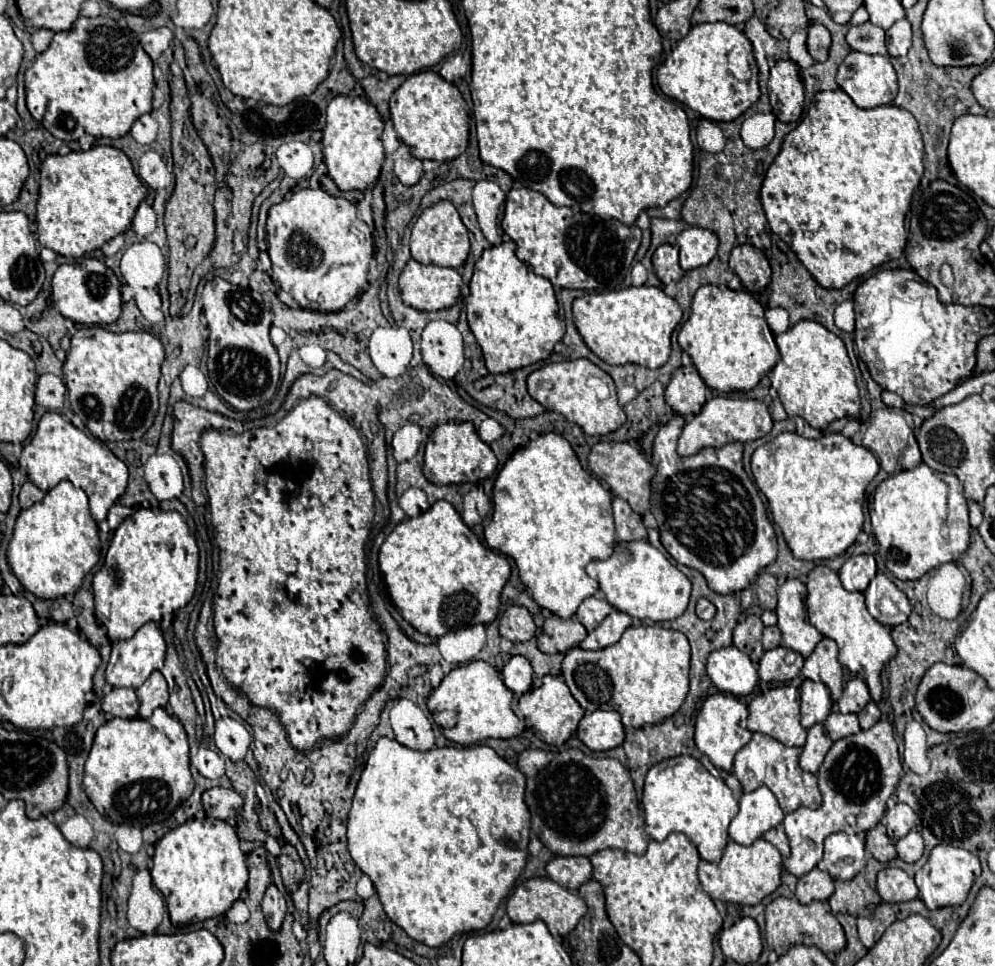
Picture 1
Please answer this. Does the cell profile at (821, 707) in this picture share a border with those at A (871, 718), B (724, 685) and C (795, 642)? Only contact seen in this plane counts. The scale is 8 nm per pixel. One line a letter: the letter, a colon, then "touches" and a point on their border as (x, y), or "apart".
A: apart
B: apart
C: apart

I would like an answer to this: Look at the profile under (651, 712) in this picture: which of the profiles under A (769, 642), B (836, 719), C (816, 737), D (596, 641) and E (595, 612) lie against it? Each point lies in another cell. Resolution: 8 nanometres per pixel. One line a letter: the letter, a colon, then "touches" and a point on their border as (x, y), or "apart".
A: apart
B: apart
C: apart
D: touches (605, 646)
E: apart

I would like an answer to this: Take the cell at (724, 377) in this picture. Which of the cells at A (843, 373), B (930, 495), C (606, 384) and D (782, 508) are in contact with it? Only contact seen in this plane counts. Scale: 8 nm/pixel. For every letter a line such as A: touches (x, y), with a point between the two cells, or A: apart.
A: touches (778, 352)
B: apart
C: apart
D: apart

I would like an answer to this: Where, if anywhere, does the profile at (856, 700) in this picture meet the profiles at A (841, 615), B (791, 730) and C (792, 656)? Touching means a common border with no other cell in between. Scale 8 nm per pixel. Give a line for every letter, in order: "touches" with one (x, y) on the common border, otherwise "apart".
A: touches (866, 685)
B: apart
C: apart

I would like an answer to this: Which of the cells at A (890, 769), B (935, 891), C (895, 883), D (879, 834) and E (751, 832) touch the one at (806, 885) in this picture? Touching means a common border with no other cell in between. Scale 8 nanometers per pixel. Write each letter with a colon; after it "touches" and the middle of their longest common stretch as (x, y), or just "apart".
A: touches (807, 872)
B: apart
C: apart
D: apart
E: apart

